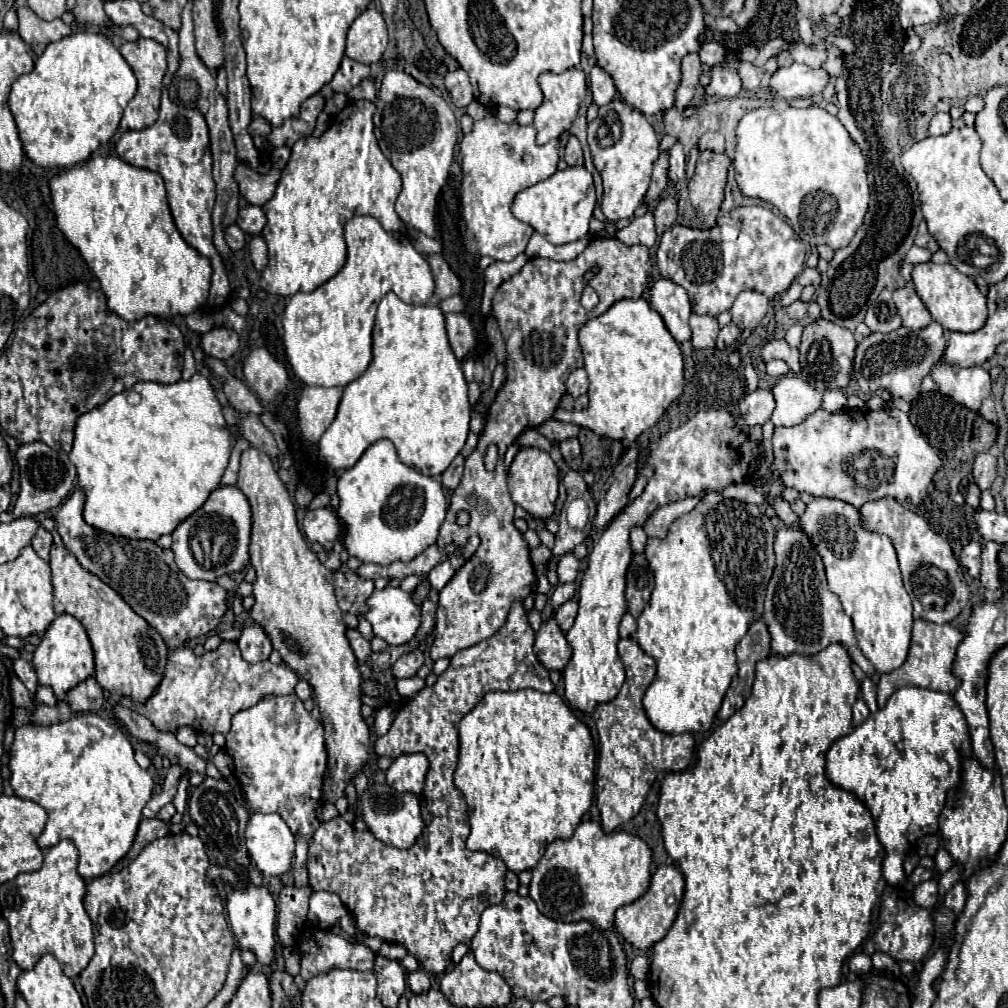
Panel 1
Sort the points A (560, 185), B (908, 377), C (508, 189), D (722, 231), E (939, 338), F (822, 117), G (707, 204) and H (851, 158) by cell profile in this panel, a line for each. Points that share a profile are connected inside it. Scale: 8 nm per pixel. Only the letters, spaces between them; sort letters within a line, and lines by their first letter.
A
B E
C
D
F H
G

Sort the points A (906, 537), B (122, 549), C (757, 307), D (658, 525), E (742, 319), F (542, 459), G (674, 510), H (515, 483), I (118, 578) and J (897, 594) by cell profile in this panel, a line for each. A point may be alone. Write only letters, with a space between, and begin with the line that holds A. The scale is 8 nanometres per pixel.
A
B I
C E
D G
F H
J

